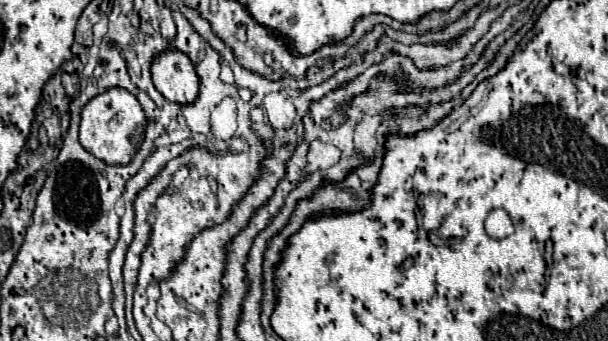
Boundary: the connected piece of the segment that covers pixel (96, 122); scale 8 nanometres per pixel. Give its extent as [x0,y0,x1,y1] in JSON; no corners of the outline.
[80,88,146,164]

